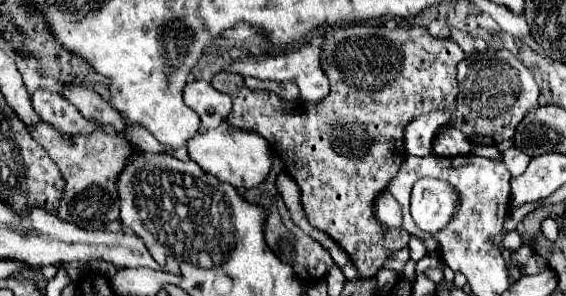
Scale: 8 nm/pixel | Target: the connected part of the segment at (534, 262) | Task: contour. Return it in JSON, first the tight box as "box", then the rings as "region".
{"box":[511,255,548,275],"region":[[[532,255],[532,259],[526,265],[518,265],[512,260],[511,263],[520,269],[522,275],[535,275],[536,273],[548,270],[548,265],[546,265],[544,257],[536,257],[536,255]]]}

